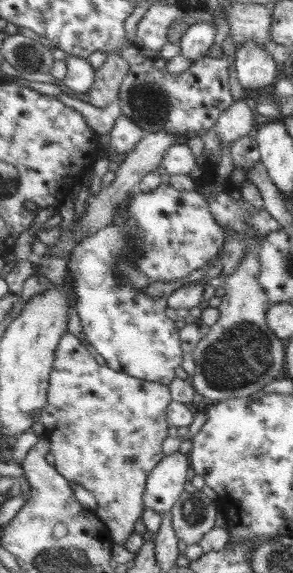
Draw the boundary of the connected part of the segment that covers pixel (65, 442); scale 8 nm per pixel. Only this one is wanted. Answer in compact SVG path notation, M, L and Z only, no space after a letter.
M68 330L60 336L54 350L54 364L48 378L48 402L44 410L38 412L38 420L44 426L44 438L50 440L50 454L54 456L54 470L82 486L96 498L96 508L92 510L116 544L124 544L128 534L134 532L134 522L144 510L144 490L146 476L164 458L162 442L168 438L168 418L166 410L170 406L170 388L160 382L150 382L144 378L134 378L126 372L112 370L110 366L100 366L88 354L88 350L78 342Z

